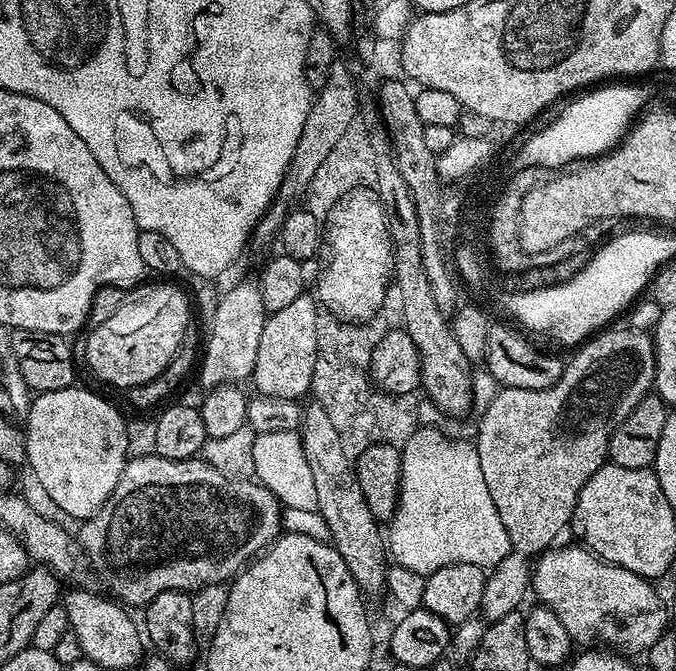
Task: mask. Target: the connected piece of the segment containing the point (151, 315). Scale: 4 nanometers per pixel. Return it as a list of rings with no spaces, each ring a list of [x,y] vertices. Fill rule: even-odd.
[[[156,288],[156,301],[150,305],[136,310],[132,304],[124,304],[117,312],[112,312],[92,333],[84,344],[84,356],[88,359],[88,368],[100,380],[113,384],[116,388],[127,390],[134,386],[142,386],[142,382],[150,382],[150,378],[158,378],[162,370],[174,358],[174,354],[182,346],[182,338],[190,327],[188,320],[188,304],[190,308],[190,296],[187,291],[180,288]]]

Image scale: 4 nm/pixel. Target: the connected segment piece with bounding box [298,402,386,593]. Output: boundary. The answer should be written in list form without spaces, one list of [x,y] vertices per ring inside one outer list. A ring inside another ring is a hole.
[[[309,404],[309,408],[303,409],[298,435],[302,450],[306,450],[306,462],[310,462],[310,474],[314,474],[316,511],[326,520],[332,535],[330,543],[346,562],[356,585],[365,593],[379,588],[381,591],[386,584],[386,536],[381,521],[376,520],[374,514],[370,514],[370,506],[366,506],[350,453],[342,446],[342,438],[338,438],[330,414],[326,414],[321,404]]]

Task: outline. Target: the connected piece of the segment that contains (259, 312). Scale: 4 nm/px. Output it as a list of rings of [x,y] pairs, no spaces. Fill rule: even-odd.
[[[244,280],[241,284],[236,284],[227,293],[221,295],[218,302],[218,310],[214,314],[214,318],[207,325],[208,336],[206,332],[206,343],[202,348],[202,359],[198,364],[198,372],[200,368],[200,384],[204,390],[211,390],[220,387],[222,384],[239,385],[240,380],[247,381],[254,370],[254,362],[258,362],[258,342],[262,342],[262,330],[266,313],[264,303],[262,302],[262,290],[259,283]]]

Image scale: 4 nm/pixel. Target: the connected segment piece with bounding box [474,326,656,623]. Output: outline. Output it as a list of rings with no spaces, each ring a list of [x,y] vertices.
[[[631,326],[623,327],[613,327],[611,330],[601,331],[599,334],[593,335],[579,350],[573,351],[576,353],[573,354],[572,361],[569,359],[565,363],[564,372],[558,378],[558,382],[554,382],[554,386],[543,388],[542,390],[501,387],[497,391],[495,398],[483,409],[484,417],[480,420],[480,429],[476,432],[474,443],[478,450],[478,462],[482,462],[482,478],[486,478],[486,490],[490,490],[490,498],[494,498],[494,506],[502,518],[502,526],[506,526],[506,534],[511,548],[508,557],[501,564],[495,565],[493,572],[496,573],[493,576],[491,573],[487,577],[482,590],[480,612],[487,623],[498,621],[499,618],[506,618],[506,614],[515,612],[521,607],[520,603],[523,602],[524,595],[529,595],[530,592],[530,568],[529,565],[524,565],[524,556],[539,557],[557,543],[556,535],[563,528],[565,531],[571,525],[574,506],[582,486],[586,486],[586,482],[590,482],[592,475],[608,460],[608,443],[614,434],[614,430],[634,411],[638,406],[638,402],[642,402],[642,398],[653,391],[656,383],[656,346],[653,337],[649,333],[640,332]]]

